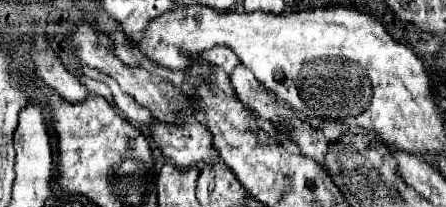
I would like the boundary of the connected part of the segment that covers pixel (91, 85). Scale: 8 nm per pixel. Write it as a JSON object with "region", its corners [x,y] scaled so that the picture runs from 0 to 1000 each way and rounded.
{"region":[[[179,362],[179,401],[184,401],[202,449],[224,459],[224,469],[233,469],[247,507],[256,507],[256,498],[251,498],[251,440],[247,440],[247,420],[242,420],[238,401],[215,391],[215,382],[202,382],[202,372],[193,372],[193,362]]]}

